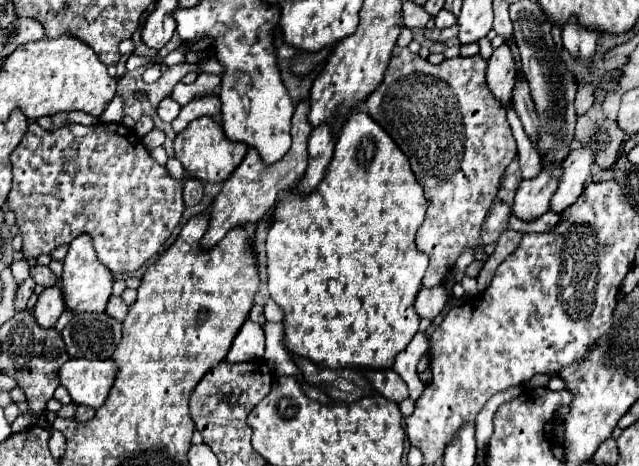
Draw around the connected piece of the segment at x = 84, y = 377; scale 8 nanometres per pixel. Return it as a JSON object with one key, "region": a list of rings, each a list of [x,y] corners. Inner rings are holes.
{"region":[[[67,360],[59,368],[61,386],[67,388],[73,404],[97,410],[115,382],[117,366],[113,360]]]}

